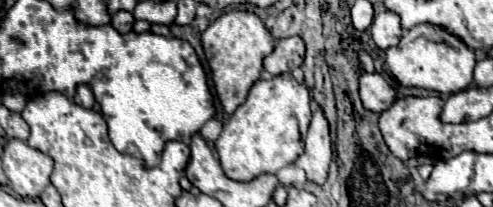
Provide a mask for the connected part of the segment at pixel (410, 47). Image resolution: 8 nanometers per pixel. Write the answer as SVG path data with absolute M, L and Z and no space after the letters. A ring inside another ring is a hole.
M446 28L436 30L434 36L420 36L406 46L392 46L386 50L386 64L394 78L402 86L416 86L434 90L440 94L454 94L466 90L472 84L472 72L476 66L474 50L470 50L458 36L450 34ZM434 36L444 36L444 40L434 40Z

